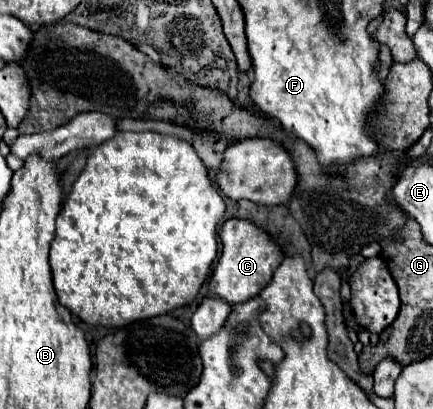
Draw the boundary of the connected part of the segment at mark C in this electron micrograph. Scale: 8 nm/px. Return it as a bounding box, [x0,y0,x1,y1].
[207,218,283,304]

